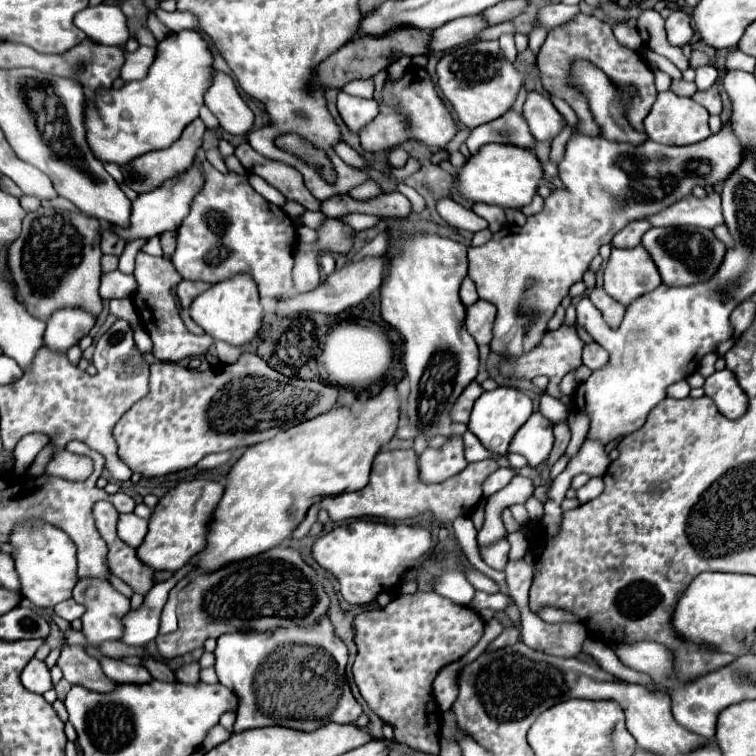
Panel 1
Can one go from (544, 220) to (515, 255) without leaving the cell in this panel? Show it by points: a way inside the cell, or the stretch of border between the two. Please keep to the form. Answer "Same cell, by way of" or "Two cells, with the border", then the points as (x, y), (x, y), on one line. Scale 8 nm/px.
Same cell, by way of (527, 240), (516, 247)

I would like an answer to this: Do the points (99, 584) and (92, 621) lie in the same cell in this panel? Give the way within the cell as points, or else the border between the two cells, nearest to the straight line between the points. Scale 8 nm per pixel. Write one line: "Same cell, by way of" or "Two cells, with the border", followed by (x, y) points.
Same cell, by way of (101, 612)

